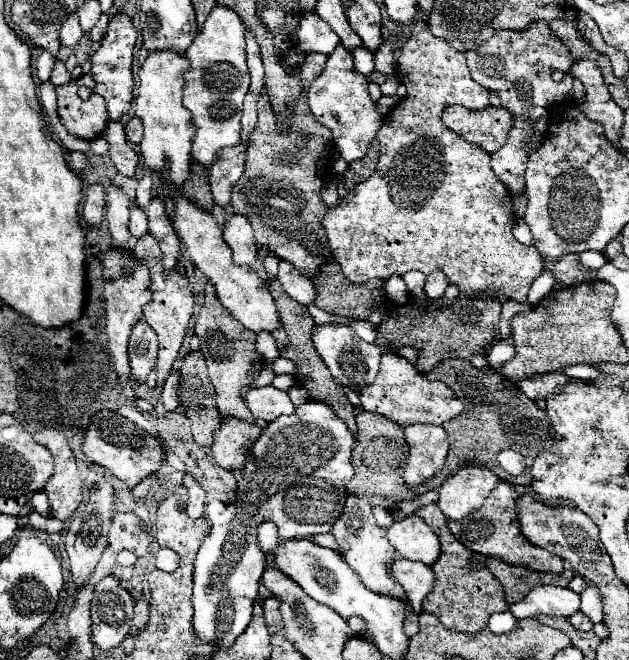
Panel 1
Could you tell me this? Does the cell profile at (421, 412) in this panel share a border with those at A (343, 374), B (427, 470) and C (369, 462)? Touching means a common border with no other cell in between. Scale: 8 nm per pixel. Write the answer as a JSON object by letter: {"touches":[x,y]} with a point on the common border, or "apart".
{"A":{"touches":[377,372]},"B":{"touches":[423,423]},"C":{"touches":[393,421]}}

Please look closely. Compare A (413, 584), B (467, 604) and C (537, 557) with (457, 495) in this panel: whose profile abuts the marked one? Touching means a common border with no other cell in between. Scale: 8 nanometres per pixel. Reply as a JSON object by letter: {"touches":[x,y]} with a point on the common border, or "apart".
{"A":"apart","B":{"touches":[441,511]},"C":{"touches":[478,509]}}

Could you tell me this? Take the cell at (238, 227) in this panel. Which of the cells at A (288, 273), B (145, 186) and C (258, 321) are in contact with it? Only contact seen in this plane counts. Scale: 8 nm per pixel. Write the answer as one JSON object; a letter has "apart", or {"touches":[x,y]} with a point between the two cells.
{"A":"apart","B":"apart","C":{"touches":[232,251]}}

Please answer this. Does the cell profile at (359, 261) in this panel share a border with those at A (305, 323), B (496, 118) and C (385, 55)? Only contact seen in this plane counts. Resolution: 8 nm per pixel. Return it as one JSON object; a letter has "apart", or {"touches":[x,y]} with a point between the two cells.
{"A":"apart","B":{"touches":[458,133]},"C":{"touches":[394,63]}}

